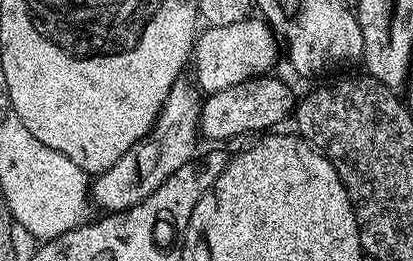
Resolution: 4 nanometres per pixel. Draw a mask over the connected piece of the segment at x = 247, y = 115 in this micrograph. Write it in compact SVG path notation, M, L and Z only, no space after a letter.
M257 77L247 79L238 85L230 85L230 89L213 91L200 104L200 135L208 139L236 139L239 135L252 135L267 132L269 129L276 129L284 118L289 118L294 107L292 91L280 79L273 77Z

